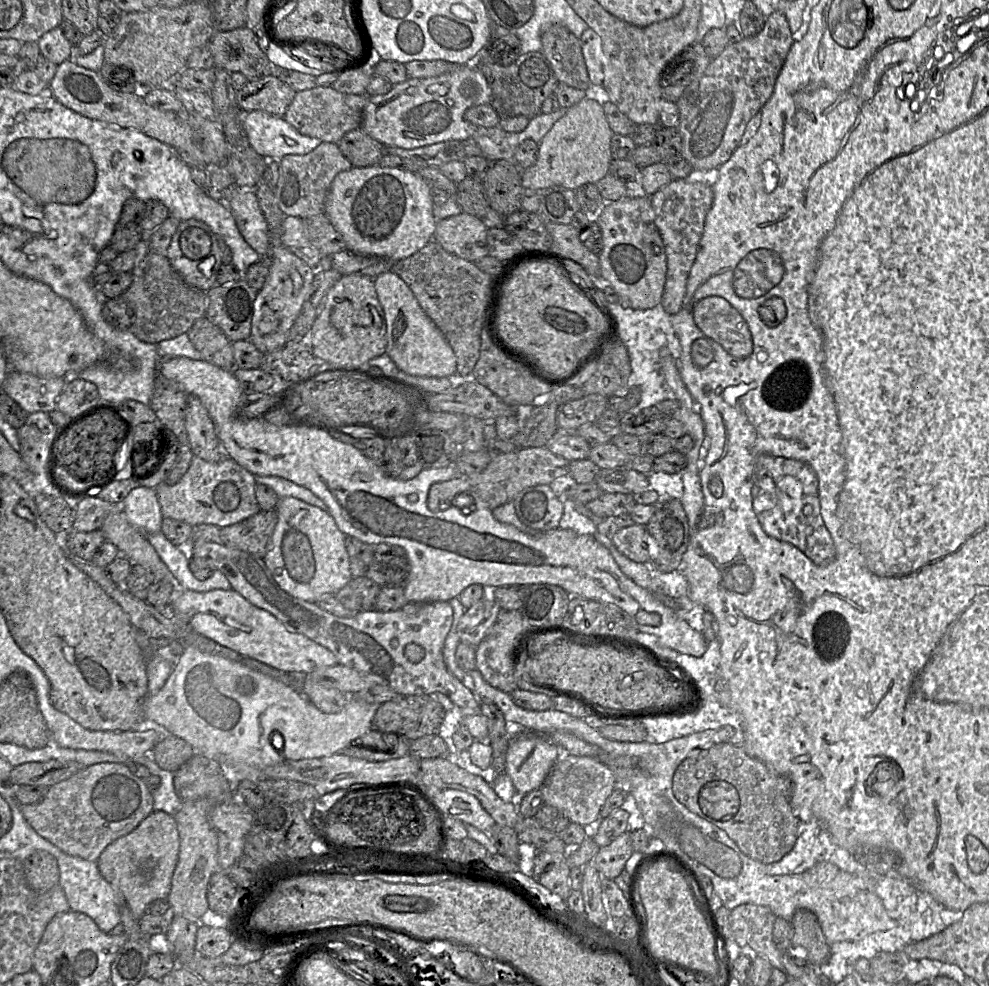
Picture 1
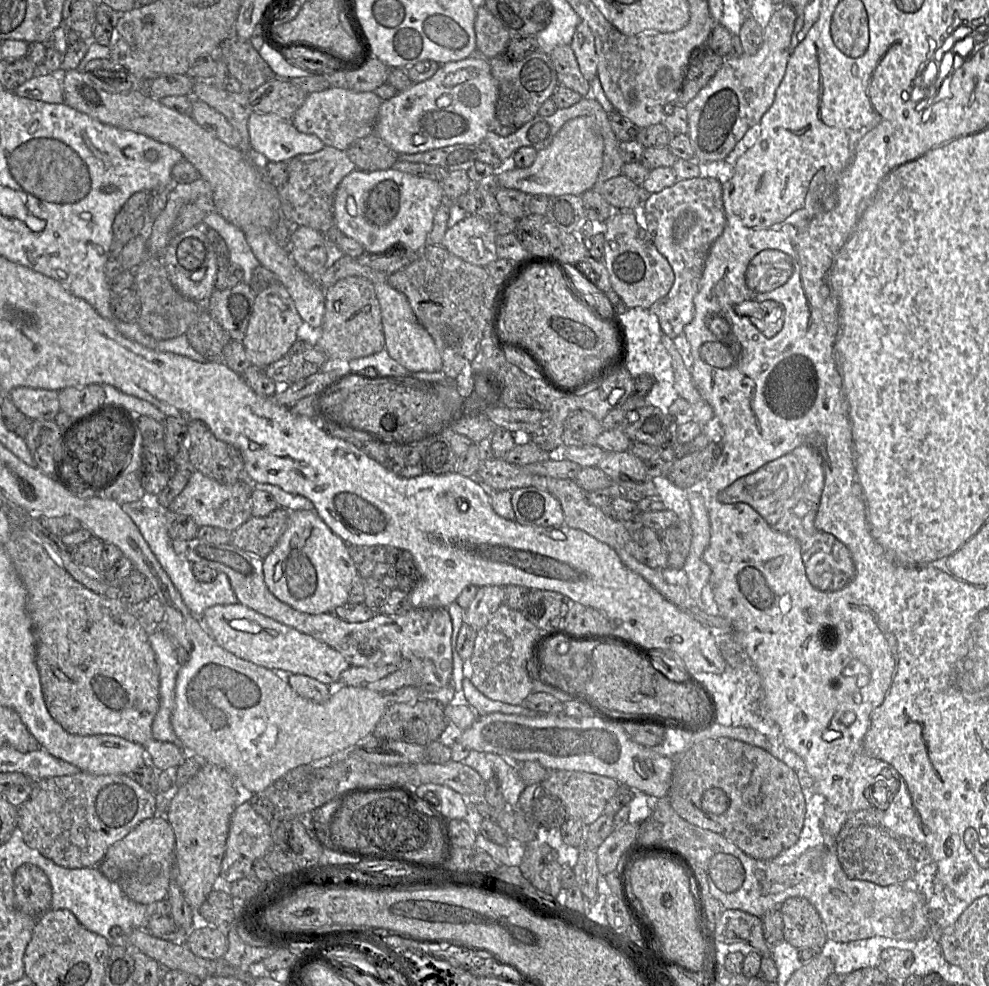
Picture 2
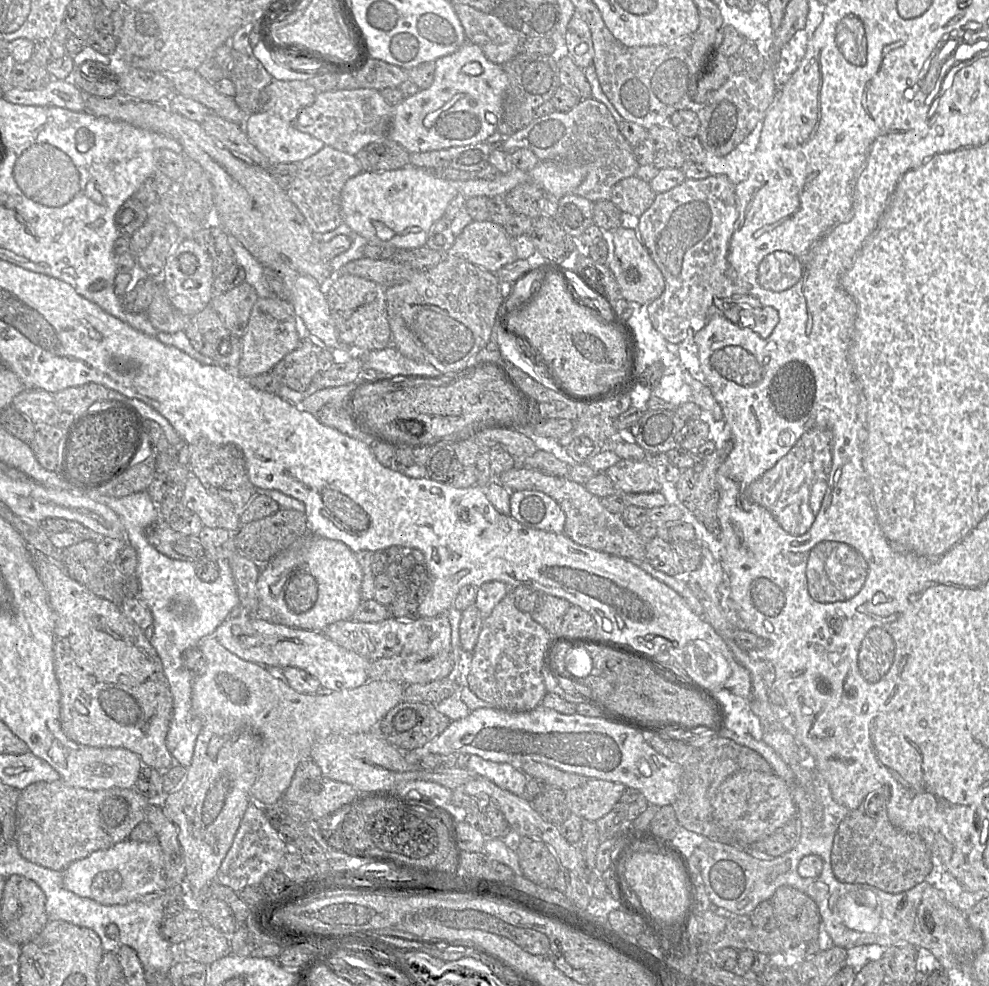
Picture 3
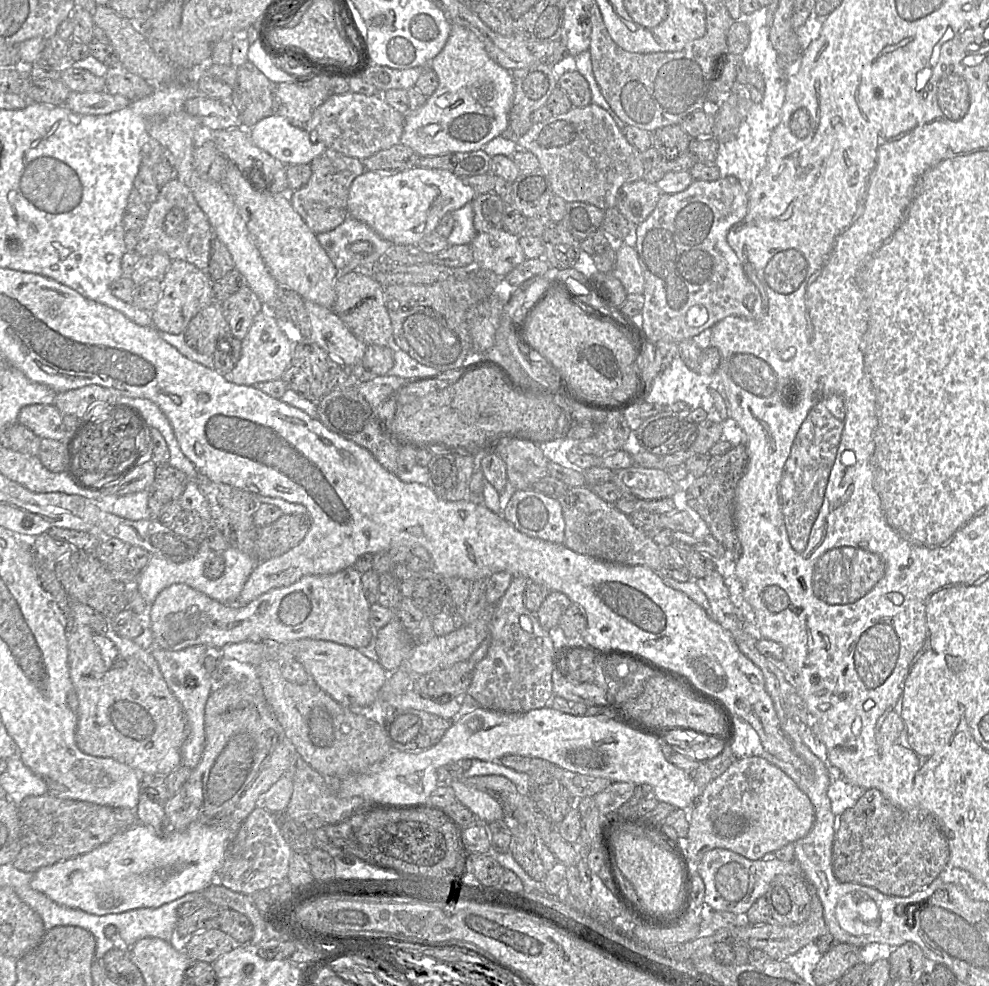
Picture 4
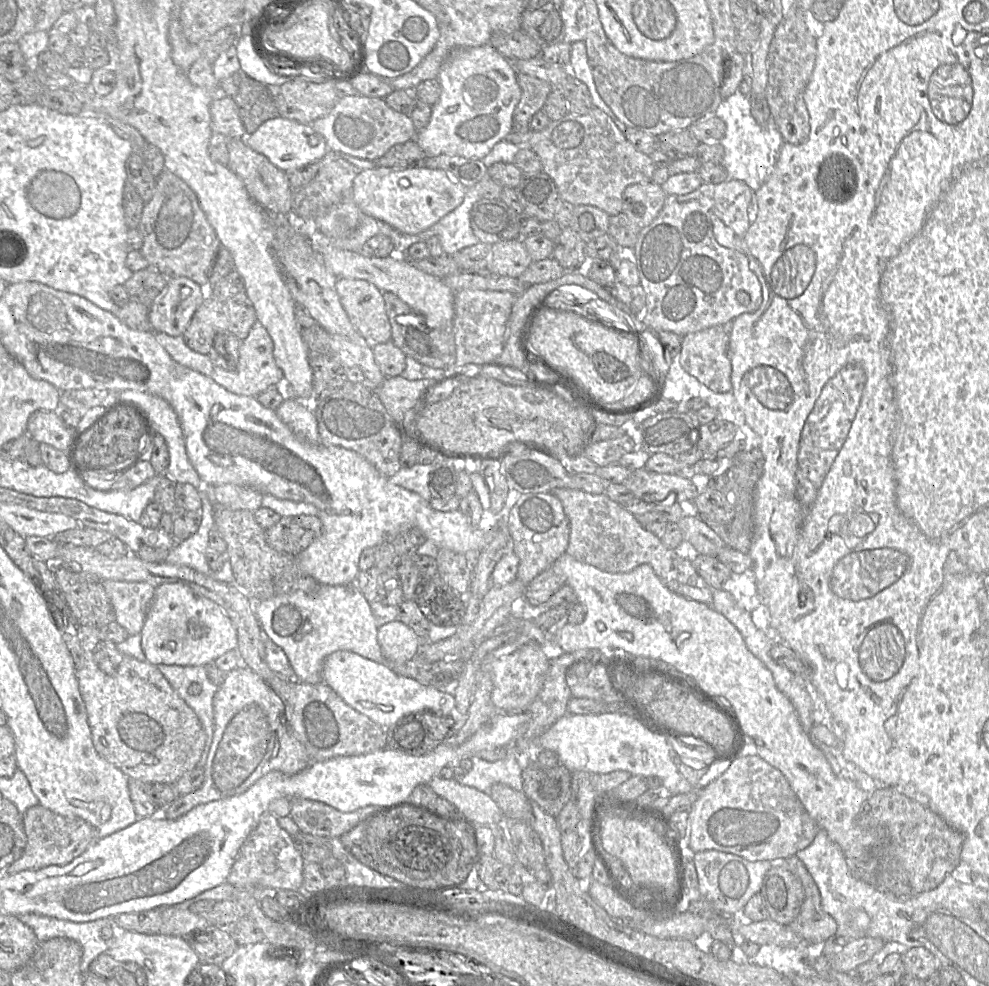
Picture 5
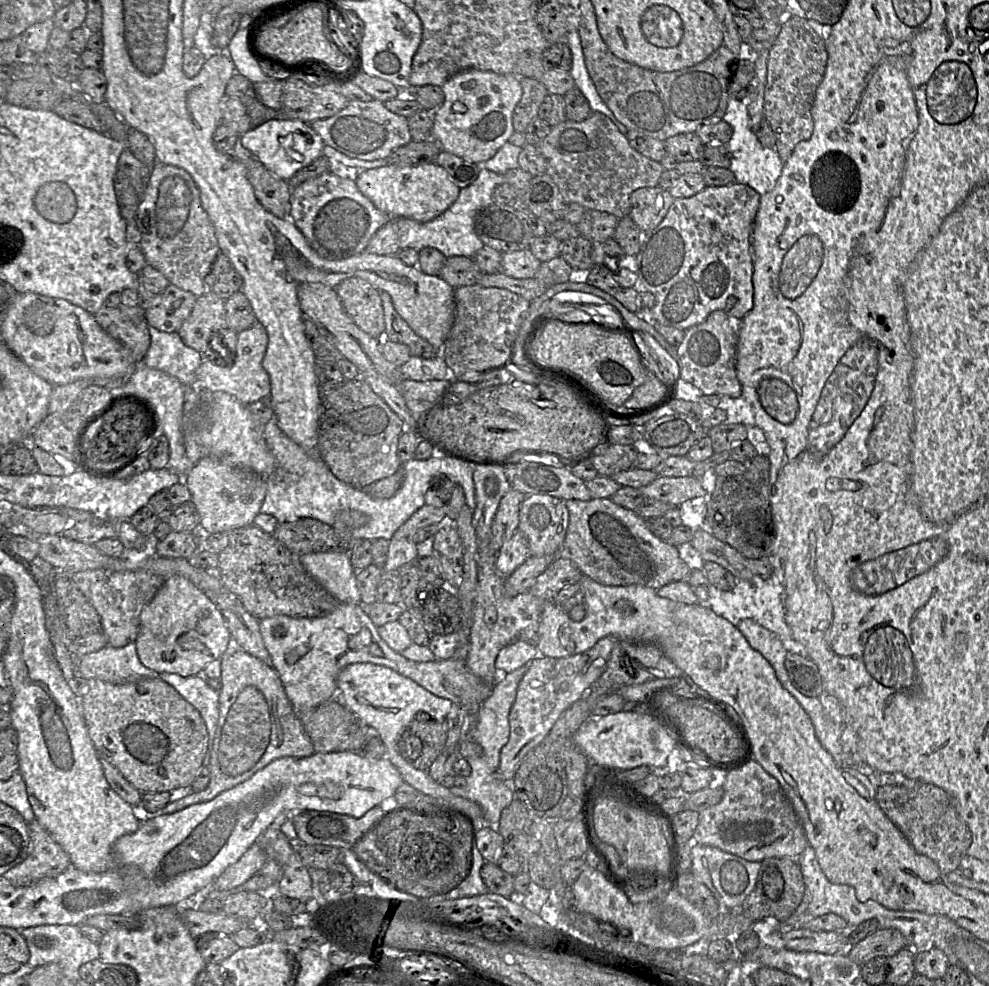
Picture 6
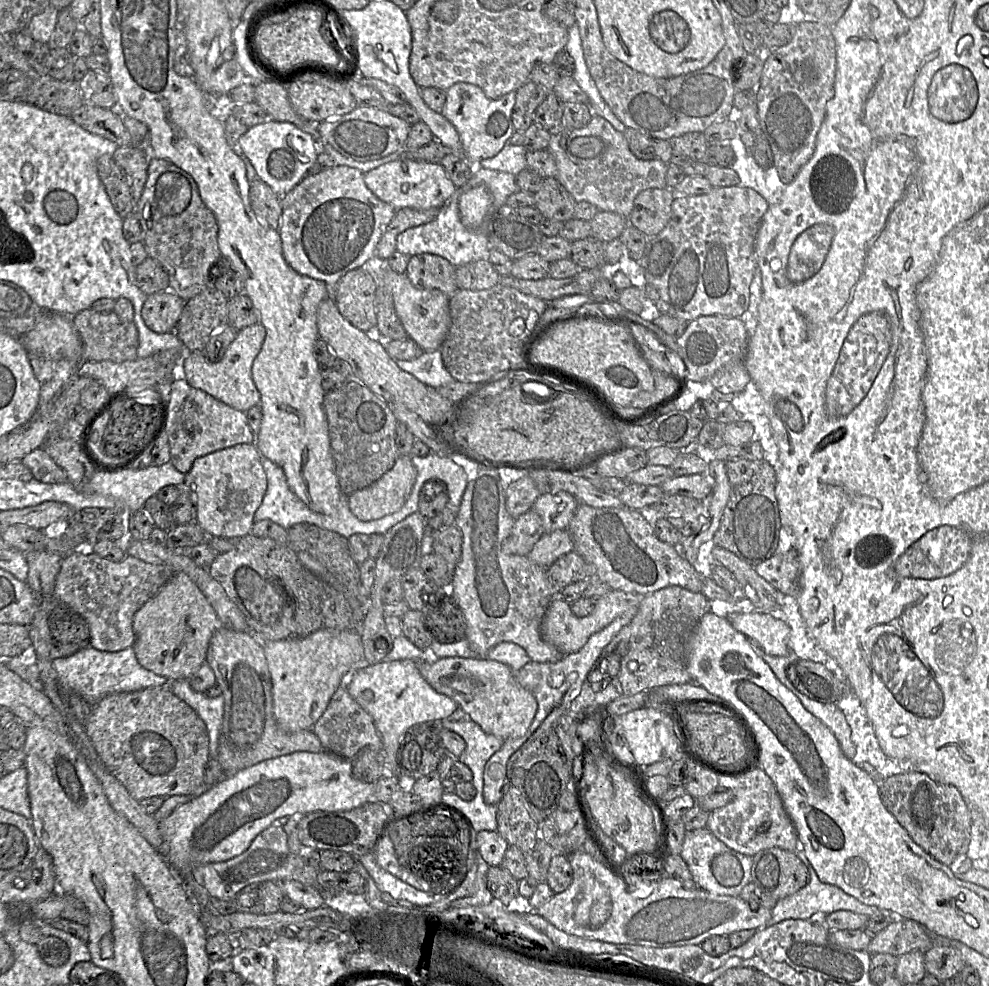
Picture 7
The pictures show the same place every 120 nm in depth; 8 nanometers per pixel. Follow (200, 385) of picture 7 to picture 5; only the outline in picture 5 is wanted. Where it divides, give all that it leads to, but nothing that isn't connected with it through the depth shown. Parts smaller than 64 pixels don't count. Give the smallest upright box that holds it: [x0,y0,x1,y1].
[210,320,284,397]

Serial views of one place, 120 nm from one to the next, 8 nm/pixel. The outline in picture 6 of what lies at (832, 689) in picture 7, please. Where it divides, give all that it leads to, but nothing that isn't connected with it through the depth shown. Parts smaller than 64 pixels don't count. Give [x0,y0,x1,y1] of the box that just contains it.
[785,652,825,697]

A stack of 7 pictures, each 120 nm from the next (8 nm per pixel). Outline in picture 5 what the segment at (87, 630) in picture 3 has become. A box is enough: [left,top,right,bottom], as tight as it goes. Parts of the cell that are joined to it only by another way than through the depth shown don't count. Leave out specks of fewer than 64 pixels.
[75,625,206,785]

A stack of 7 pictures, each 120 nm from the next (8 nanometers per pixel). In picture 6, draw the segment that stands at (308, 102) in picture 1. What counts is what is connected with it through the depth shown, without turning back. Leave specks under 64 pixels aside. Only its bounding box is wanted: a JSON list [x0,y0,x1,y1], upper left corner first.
[311,99,412,160]

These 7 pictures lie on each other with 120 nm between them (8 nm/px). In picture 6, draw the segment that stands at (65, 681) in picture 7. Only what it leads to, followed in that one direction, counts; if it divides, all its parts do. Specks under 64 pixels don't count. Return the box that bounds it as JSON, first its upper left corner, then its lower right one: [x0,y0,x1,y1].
[78,641,159,684]

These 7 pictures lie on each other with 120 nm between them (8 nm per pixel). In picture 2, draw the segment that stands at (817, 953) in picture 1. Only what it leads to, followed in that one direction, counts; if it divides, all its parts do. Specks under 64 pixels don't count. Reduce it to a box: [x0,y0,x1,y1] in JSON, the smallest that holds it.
[779,897,827,953]

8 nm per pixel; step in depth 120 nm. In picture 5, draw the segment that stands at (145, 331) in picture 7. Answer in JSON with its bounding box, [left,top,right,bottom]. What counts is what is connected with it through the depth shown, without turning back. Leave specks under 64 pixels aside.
[155,332,214,376]

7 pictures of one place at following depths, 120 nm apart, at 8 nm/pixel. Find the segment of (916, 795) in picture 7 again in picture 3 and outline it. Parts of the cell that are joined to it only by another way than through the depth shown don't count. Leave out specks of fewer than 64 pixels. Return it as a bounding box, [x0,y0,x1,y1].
[831,793,933,892]

